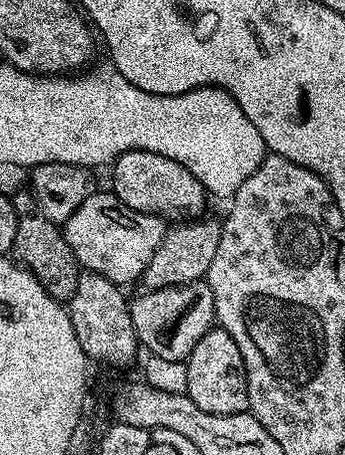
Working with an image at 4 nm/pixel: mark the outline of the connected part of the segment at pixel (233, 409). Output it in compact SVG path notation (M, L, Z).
M213 329L205 333L202 341L194 345L194 349L186 360L186 393L198 409L206 413L229 415L249 410L248 382L246 381L246 365L242 361L242 353L238 353L238 345L230 333Z

